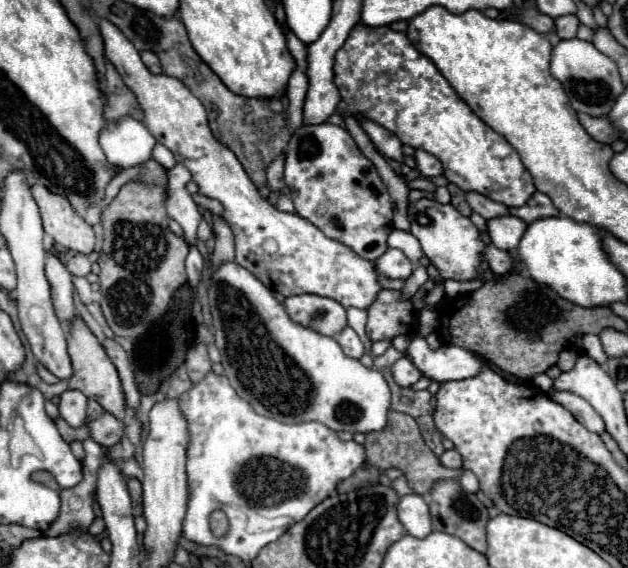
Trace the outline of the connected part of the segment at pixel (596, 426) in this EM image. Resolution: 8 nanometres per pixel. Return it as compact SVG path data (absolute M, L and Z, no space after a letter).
M549 390L549 396L551 396L557 404L569 408L569 412L573 412L573 416L575 416L587 430L591 430L591 432L595 432L595 434L603 434L603 432L605 432L605 424L603 424L601 416L599 416L599 414L593 410L593 406L591 406L587 400L583 400L581 396L573 394L573 392L561 392L561 390Z

